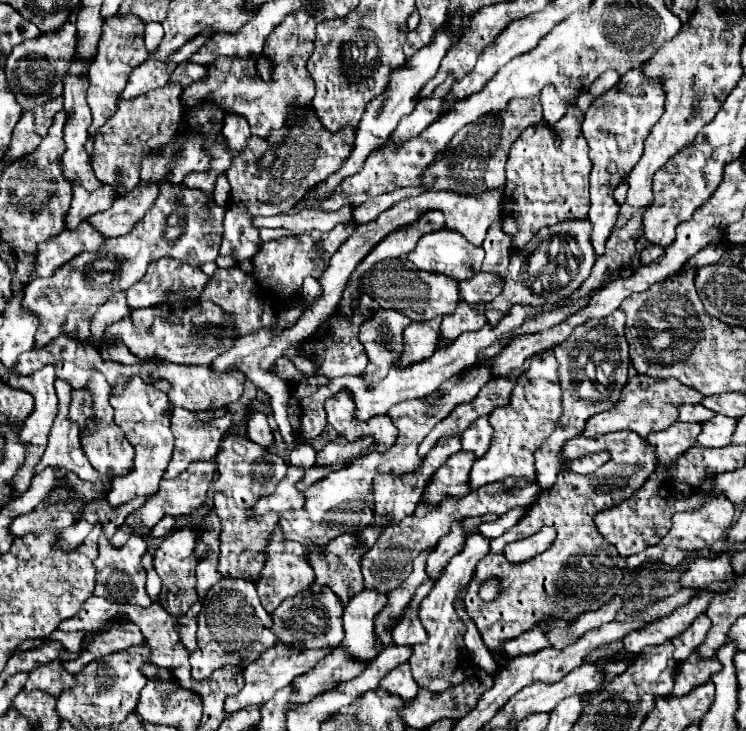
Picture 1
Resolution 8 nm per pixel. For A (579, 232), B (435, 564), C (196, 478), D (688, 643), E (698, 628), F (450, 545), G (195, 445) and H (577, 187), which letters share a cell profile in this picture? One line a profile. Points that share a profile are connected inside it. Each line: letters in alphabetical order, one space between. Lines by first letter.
A
B F
C
D E
G
H

